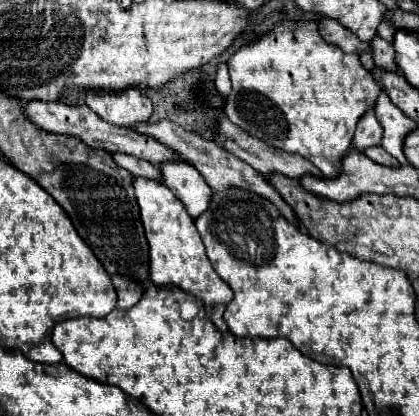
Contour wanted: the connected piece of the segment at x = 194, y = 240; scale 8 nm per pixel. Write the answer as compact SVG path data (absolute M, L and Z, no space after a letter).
M135 178L135 196L141 210L141 220L145 226L145 236L149 242L151 256L151 280L157 286L179 286L181 290L193 294L203 306L229 304L233 300L233 292L227 282L213 270L201 236L195 228L193 218L187 214L183 202L161 182Z

